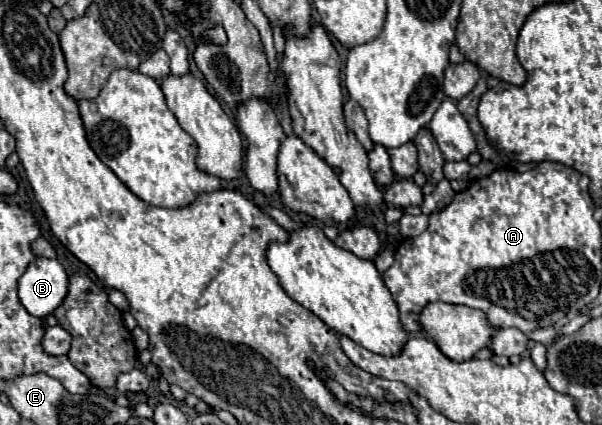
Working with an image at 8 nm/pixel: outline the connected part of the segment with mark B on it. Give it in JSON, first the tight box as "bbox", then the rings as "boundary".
{"bbox":[19,258,69,318],"boundary":[[[37,258],[19,278],[19,300],[37,318],[53,314],[65,300],[67,290],[69,276],[59,260]]]}

